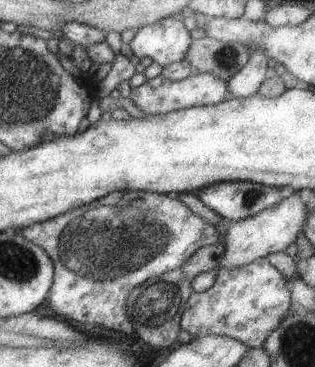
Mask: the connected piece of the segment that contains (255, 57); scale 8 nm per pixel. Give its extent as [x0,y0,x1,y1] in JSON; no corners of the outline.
[227,48,269,97]

